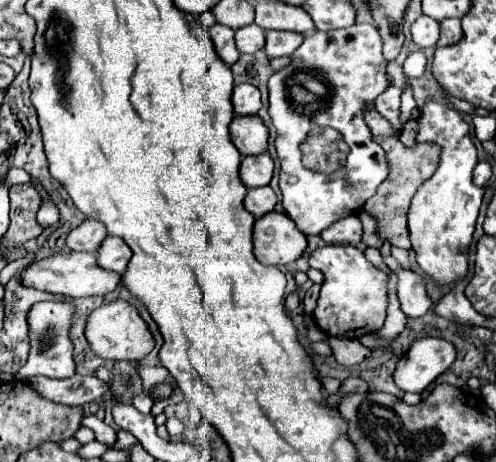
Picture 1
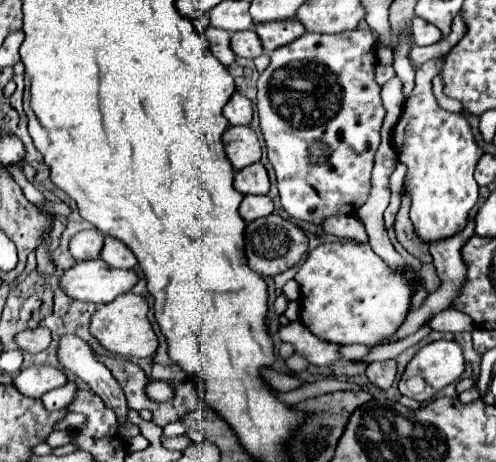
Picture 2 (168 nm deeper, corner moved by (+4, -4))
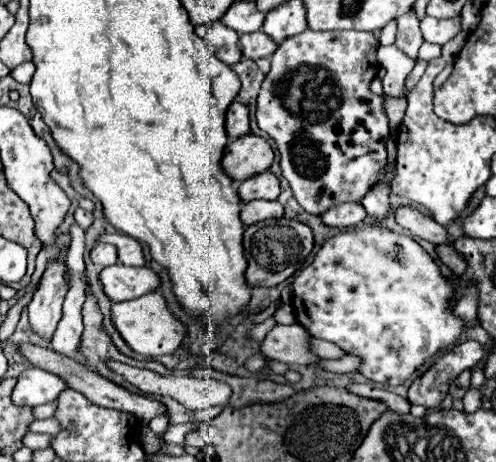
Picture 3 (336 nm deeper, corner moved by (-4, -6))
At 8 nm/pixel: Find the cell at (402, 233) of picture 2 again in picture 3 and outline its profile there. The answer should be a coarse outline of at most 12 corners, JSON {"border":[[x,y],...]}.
{"border":[[438,245],[436,253],[452,273],[464,273],[466,261],[452,247]]}

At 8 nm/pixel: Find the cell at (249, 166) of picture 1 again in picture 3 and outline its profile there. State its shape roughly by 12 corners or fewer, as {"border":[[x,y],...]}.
{"border":[[264,171],[238,185],[244,203],[276,199],[280,181]]}

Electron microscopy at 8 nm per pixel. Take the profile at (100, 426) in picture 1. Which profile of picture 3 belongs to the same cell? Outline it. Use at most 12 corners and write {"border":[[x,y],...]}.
{"border":[[50,417],[32,423],[34,433],[56,433],[62,429],[58,419]]}

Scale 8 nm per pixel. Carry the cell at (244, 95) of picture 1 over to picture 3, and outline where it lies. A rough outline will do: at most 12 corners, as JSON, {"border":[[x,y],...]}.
{"border":[[234,101],[226,113],[230,141],[250,133],[244,103]]}

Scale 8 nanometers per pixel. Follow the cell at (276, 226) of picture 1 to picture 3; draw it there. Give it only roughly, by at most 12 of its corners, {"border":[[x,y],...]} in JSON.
{"border":[[296,219],[246,227],[246,281],[276,287],[314,249]]}

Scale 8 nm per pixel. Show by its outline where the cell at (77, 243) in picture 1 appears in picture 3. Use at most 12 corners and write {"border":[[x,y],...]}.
{"border":[[98,243],[90,251],[98,267],[118,263],[116,247]]}

